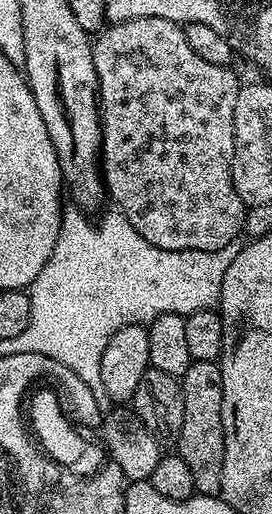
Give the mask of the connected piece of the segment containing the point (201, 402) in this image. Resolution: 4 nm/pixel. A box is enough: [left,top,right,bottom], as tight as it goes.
[177,360,225,496]

